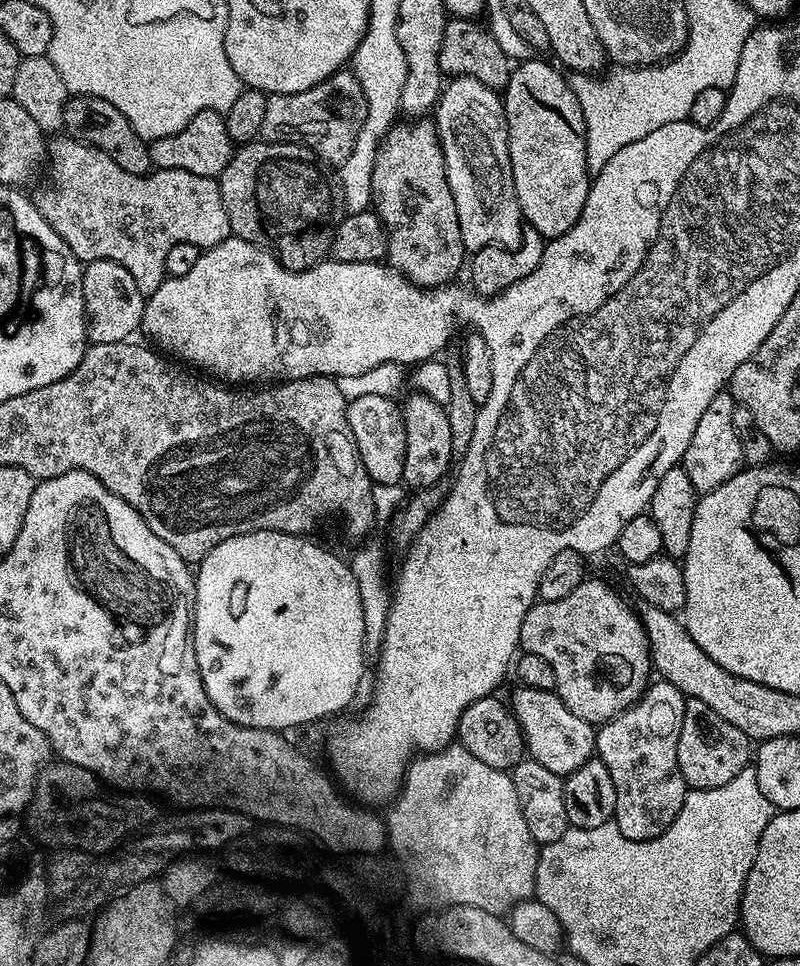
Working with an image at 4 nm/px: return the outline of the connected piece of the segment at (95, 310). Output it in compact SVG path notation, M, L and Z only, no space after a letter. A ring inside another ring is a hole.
M90 260L83 265L82 298L84 299L84 318L88 321L88 339L92 344L109 344L122 342L131 337L135 328L141 327L144 319L145 296L138 290L138 282L130 278L130 270L126 266L118 266L113 260Z

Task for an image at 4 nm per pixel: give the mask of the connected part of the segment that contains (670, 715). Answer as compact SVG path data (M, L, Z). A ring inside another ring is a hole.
M657 679L649 683L636 703L625 712L596 728L595 755L606 762L614 782L616 814L614 823L631 840L658 838L682 810L684 795L690 791L678 766L678 734L686 714L686 697L678 686Z

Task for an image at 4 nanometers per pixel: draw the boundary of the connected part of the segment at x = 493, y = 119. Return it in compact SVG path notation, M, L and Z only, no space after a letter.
M473 76L449 79L441 91L439 102L436 103L434 123L436 132L440 135L440 145L446 162L446 178L450 182L450 194L454 194L454 206L458 210L458 230L462 230L465 249L473 253L495 244L500 248L519 246L522 217L518 194L514 190L514 174L508 149L508 127L501 93L497 89L487 88Z

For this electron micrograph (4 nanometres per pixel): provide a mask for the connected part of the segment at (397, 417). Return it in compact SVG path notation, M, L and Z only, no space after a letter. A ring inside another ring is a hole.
M366 394L366 398L348 401L348 421L354 430L354 442L358 442L358 454L370 474L373 485L400 484L404 479L406 458L406 426L399 403L390 396Z

